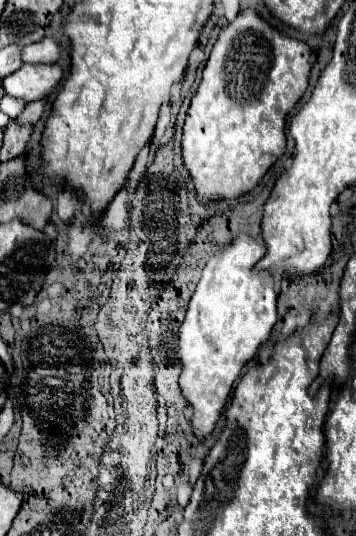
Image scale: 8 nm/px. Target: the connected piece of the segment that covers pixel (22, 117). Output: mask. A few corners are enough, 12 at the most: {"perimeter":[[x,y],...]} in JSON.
{"perimeter":[[32,101],[16,117],[20,125],[34,125],[44,111],[44,101]]}

